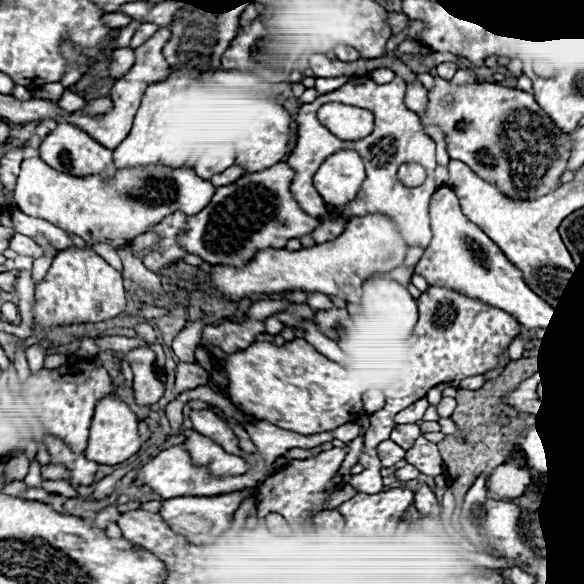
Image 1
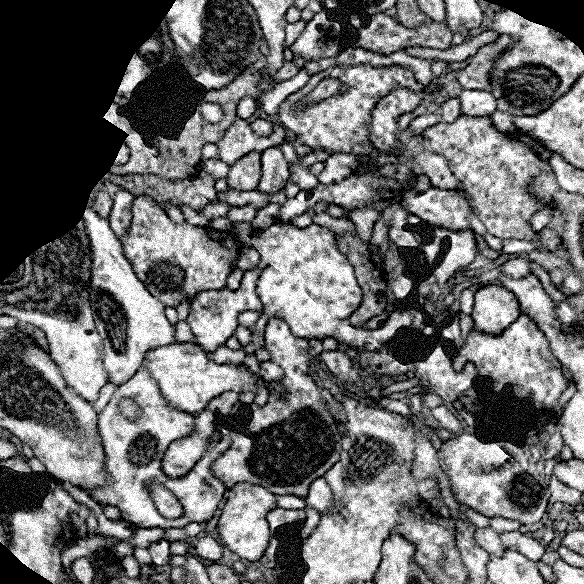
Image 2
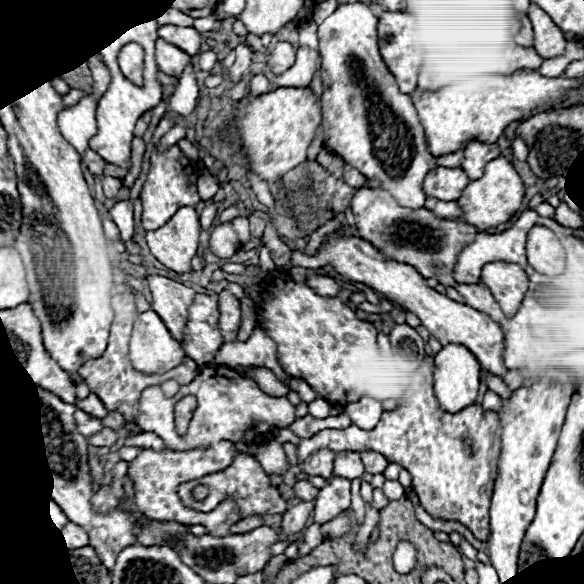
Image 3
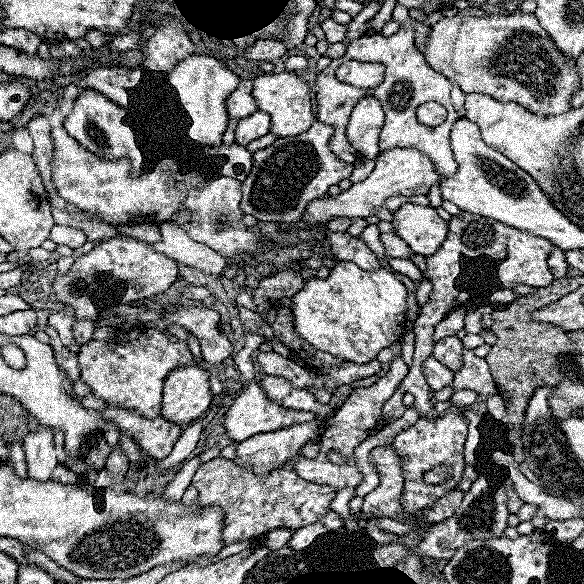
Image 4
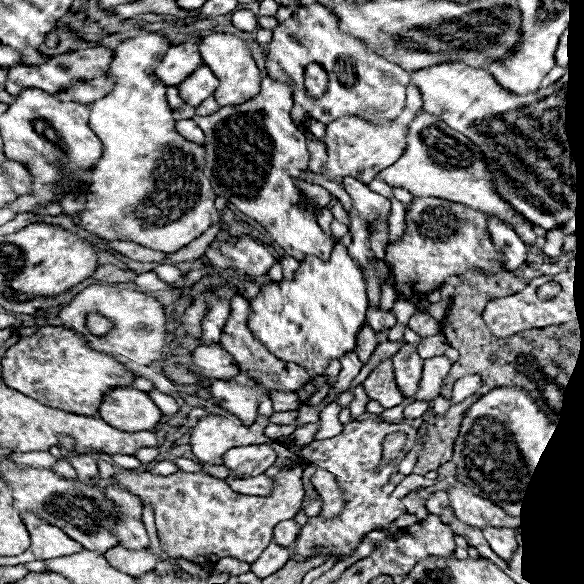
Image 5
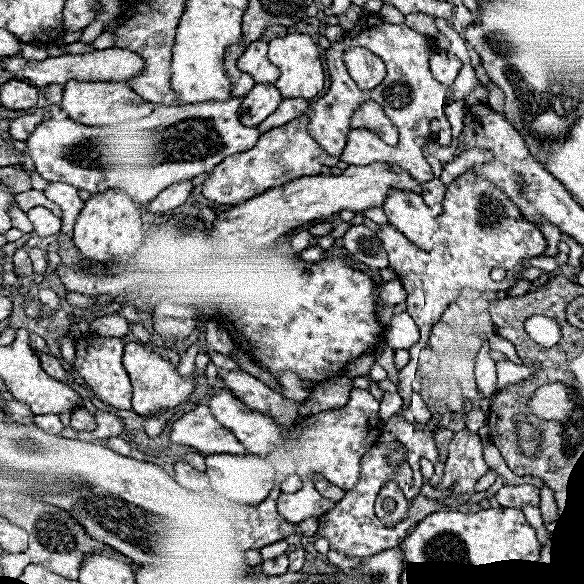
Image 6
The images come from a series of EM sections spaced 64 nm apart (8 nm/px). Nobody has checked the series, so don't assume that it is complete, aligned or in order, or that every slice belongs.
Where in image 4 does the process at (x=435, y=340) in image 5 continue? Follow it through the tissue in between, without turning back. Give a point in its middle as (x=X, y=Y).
(x=471, y=342)

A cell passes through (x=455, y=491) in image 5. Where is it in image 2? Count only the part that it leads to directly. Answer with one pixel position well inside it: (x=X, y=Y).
(x=271, y=4)

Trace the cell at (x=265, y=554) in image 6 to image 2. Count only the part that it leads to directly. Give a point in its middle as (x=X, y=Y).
(x=503, y=120)

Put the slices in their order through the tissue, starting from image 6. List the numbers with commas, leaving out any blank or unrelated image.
6, 3, 1, 4, 2, 5

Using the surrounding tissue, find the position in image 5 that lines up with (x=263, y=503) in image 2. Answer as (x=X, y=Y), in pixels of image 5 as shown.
(x=232, y=88)

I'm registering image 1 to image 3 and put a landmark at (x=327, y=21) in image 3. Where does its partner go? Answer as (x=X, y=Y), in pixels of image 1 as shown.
(x=17, y=201)

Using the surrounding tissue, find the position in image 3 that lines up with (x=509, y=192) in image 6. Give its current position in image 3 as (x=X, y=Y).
(x=506, y=471)

